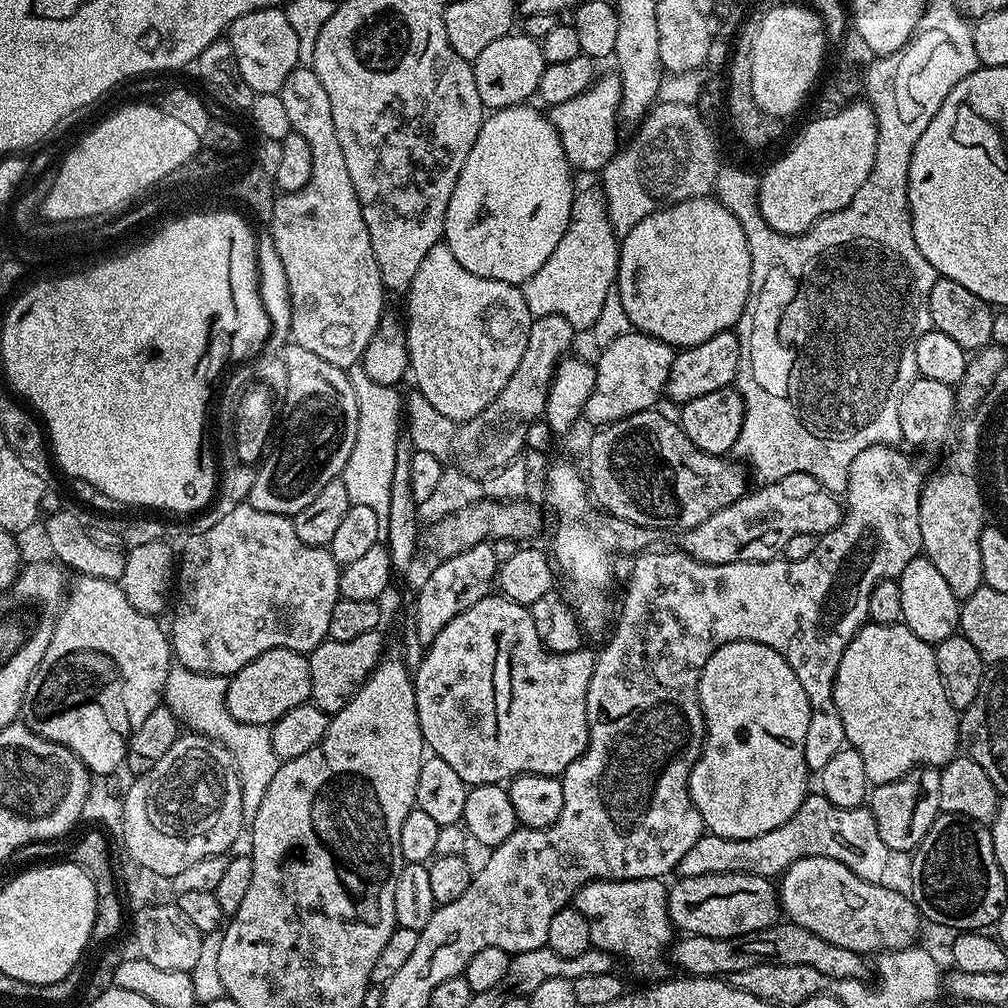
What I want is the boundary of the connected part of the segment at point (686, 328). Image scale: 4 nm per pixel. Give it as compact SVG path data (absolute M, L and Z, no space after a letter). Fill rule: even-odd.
M711 195L699 196L698 198L683 200L677 204L669 204L667 208L659 208L654 214L642 218L642 222L638 222L638 226L634 226L634 230L630 230L630 234L622 237L619 241L619 247L620 264L617 266L614 288L620 293L622 310L626 310L626 318L629 319L631 327L635 331L658 338L662 342L671 344L673 349L679 350L698 346L698 342L706 342L706 338L714 338L714 334L735 329L736 325L739 324L750 294L750 278L752 277L750 246L746 242L746 234L738 222L738 218L734 218L734 214L730 214L730 210L726 210L726 206L719 200Z

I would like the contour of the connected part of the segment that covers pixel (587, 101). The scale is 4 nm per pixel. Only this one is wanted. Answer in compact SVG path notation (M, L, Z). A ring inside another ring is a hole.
M601 75L593 80L592 84L578 98L570 98L570 102L553 104L550 108L550 119L562 138L563 149L573 169L584 172L599 173L610 162L610 158L616 155L616 120L620 116L620 99L622 98L622 86L620 77Z

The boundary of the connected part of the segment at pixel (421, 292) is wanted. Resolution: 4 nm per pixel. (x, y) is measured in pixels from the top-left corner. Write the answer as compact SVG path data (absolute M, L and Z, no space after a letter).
M441 242L433 246L430 254L426 254L426 258L422 258L422 266L418 266L418 274L414 274L414 282L410 282L406 299L408 299L408 320L406 316L408 367L410 380L416 383L415 391L424 395L426 401L430 402L431 406L434 406L439 413L455 422L463 422L482 414L482 410L486 410L486 406L490 406L490 402L494 402L494 398L498 398L498 394L502 394L506 382L510 382L510 374L514 374L514 370L518 370L518 362L522 362L522 353L525 352L526 342L530 338L530 326L534 317L527 309L521 289L515 284L498 282L490 278L478 278L478 274L470 274L470 270L466 270L466 266L462 266L462 262L458 262L458 258L454 258L454 254L447 244Z

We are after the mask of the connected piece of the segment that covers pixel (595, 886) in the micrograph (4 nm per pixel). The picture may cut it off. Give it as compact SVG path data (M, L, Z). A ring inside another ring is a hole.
M663 879L659 880L592 880L586 886L582 886L576 891L574 897L574 906L579 910L587 920L592 921L592 947L601 948L604 952L612 953L613 957L620 958L625 956L628 959L628 964L640 976L645 976L645 981L659 982L669 975L668 968L670 969L669 961L666 959L666 953L669 951L670 945L674 940L674 927L671 918L667 914L667 896L668 888Z

